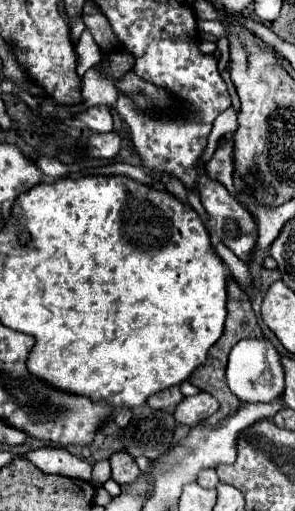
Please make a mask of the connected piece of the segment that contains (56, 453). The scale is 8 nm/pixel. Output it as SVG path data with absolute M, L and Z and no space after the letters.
M41 447L35 451L27 451L21 457L29 459L43 473L91 481L91 463L87 463L85 459L81 459L77 455L71 455L63 447Z

